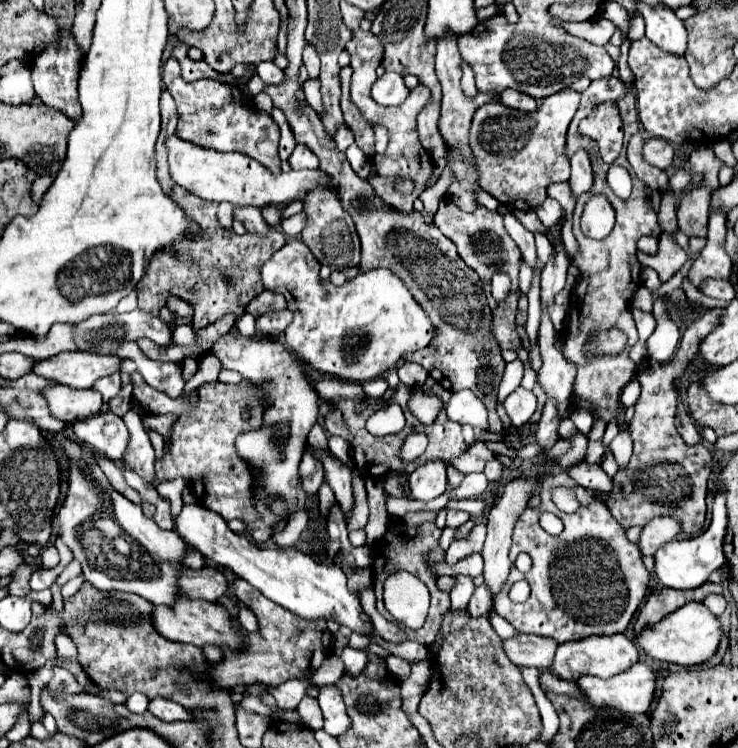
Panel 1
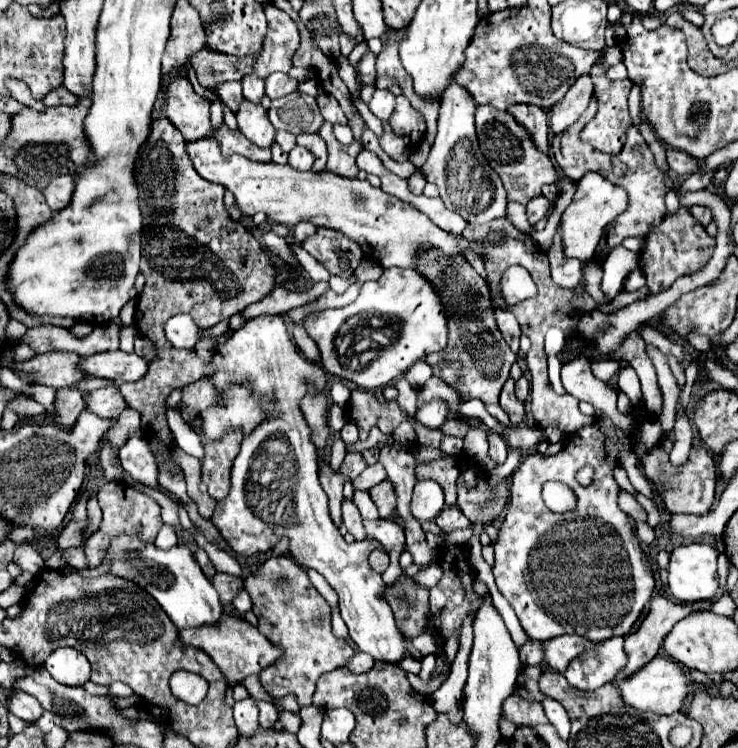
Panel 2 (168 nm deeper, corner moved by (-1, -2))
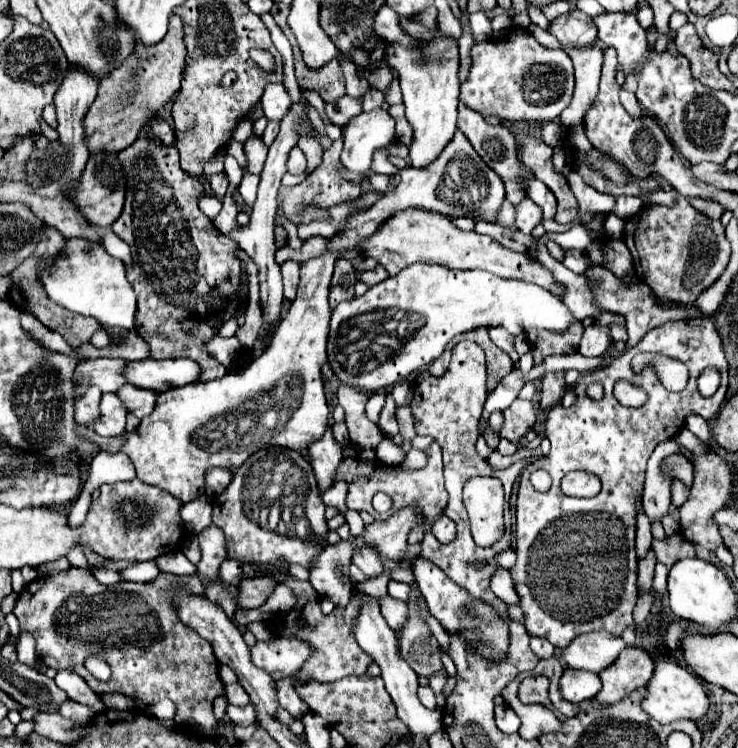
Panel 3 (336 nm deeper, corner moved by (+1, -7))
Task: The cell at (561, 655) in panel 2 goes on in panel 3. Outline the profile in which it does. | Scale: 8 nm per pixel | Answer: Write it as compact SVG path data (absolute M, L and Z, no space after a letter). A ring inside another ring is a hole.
M589 632L577 636L567 648L561 650L561 658L567 668L581 668L599 674L615 662L625 648L625 642L609 632Z

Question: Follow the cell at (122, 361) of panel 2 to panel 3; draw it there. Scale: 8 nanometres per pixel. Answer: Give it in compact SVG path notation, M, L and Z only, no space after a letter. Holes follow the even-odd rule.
M171 358L171 360L133 360L123 368L123 376L129 384L137 384L145 390L165 392L175 386L185 386L195 382L199 376L199 366L187 358Z

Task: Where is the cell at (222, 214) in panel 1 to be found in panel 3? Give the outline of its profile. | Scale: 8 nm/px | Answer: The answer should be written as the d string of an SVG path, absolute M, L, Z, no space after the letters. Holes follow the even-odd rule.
M213 176L211 178L211 182L209 182L209 186L211 186L211 190L213 190L213 194L217 196L217 198L223 198L225 196L225 192L227 192L227 186L229 186L229 182L227 182L227 178L225 176Z

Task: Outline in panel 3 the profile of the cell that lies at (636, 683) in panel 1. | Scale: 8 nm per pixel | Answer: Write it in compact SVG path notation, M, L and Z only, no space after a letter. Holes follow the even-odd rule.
M659 660L659 662L655 662L655 672L647 684L647 694L641 702L641 708L659 724L669 724L669 722L681 720L681 718L699 722L705 716L705 712L709 710L709 698L705 694L703 680L699 680L691 670L679 666L677 662L671 662L671 660Z

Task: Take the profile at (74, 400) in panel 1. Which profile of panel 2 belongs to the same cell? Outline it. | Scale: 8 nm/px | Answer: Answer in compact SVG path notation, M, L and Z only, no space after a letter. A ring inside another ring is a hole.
M117 385L103 387L103 389L89 393L87 409L95 411L95 415L99 415L99 417L119 417L125 407L127 407L127 399L123 397L123 393Z

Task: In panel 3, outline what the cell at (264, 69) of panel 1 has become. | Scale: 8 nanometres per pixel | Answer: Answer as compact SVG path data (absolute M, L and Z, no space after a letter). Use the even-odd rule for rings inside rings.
M267 84L265 92L261 96L261 106L269 120L279 122L291 108L291 100L289 100L285 86L283 84Z

